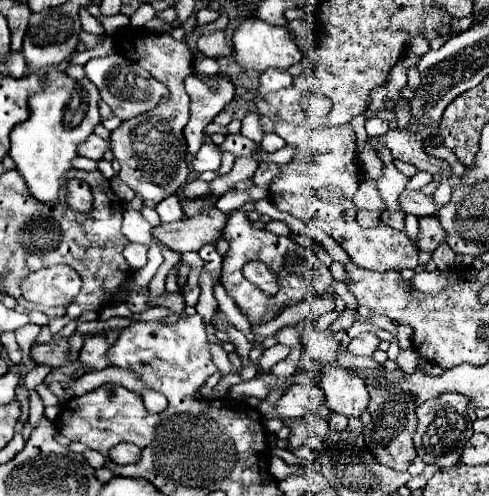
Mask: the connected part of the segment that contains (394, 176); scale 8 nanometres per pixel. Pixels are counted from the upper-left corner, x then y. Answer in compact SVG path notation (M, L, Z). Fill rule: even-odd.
M379 149L377 153L379 153L379 157L381 157L383 163L385 163L383 175L375 181L375 183L377 183L377 189L379 189L381 197L383 197L385 203L387 203L387 211L399 211L397 199L399 199L401 191L407 187L409 177L405 177L403 173L399 173L399 171L395 169L393 157L391 157L389 149Z

